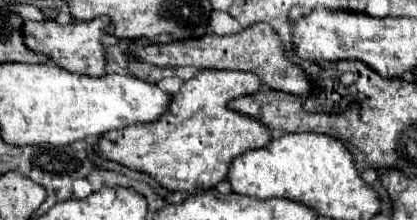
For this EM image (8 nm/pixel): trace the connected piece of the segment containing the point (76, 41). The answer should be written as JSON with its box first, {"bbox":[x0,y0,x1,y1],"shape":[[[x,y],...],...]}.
{"bbox":[24,16,108,76],"shape":[[[100,16],[90,22],[72,22],[72,24],[56,24],[52,20],[42,20],[42,22],[24,22],[24,42],[30,50],[38,54],[50,56],[50,60],[66,68],[68,72],[80,72],[88,76],[104,76],[104,46],[102,46],[102,36],[106,34],[106,24],[108,18]]]}

